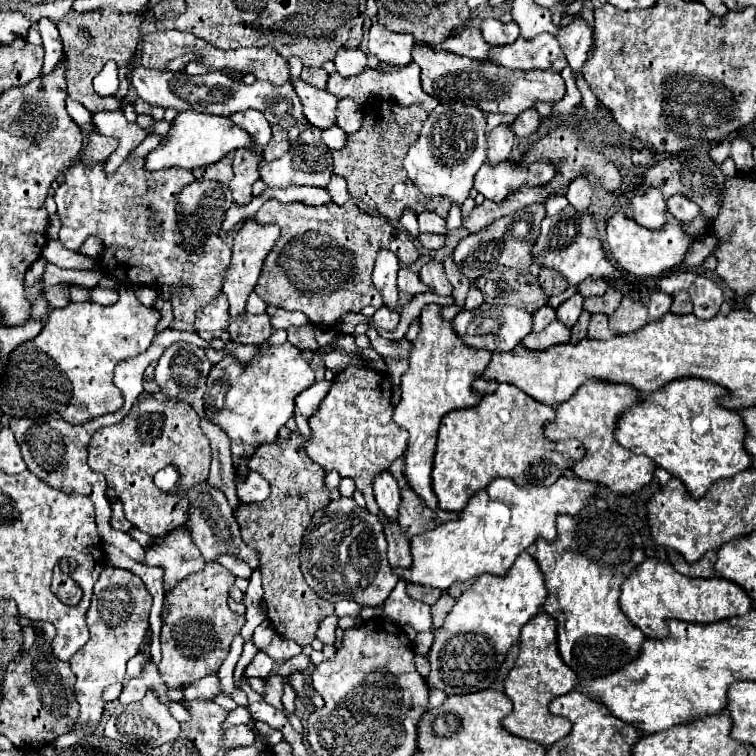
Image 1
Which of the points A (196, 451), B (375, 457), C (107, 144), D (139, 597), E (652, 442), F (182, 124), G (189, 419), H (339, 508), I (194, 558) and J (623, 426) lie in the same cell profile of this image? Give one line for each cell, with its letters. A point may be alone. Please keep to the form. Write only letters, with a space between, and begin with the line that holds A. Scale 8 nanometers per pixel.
A G
B
C
D
E J
F
H
I

